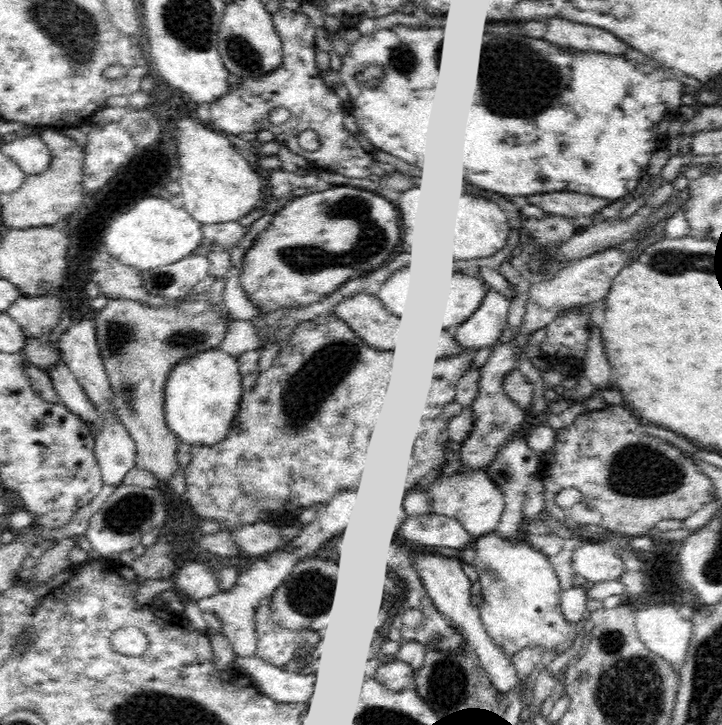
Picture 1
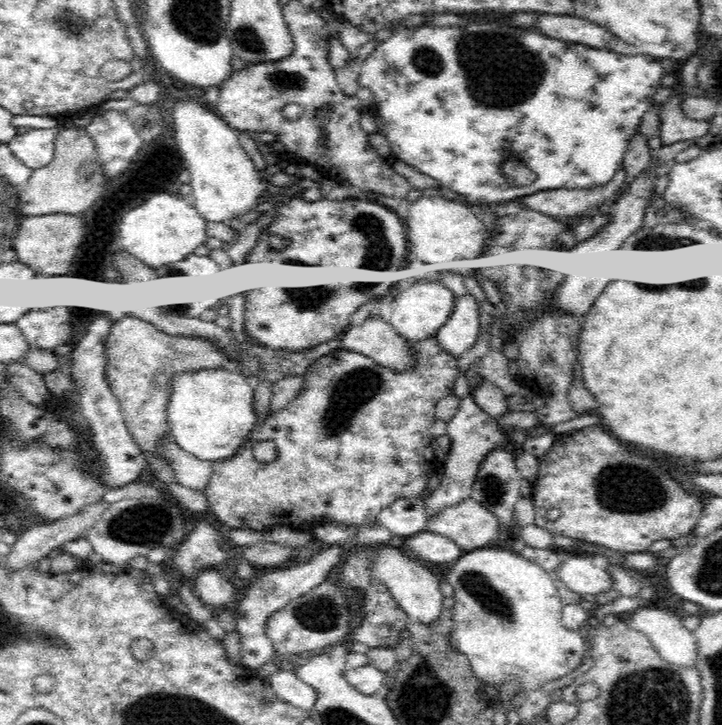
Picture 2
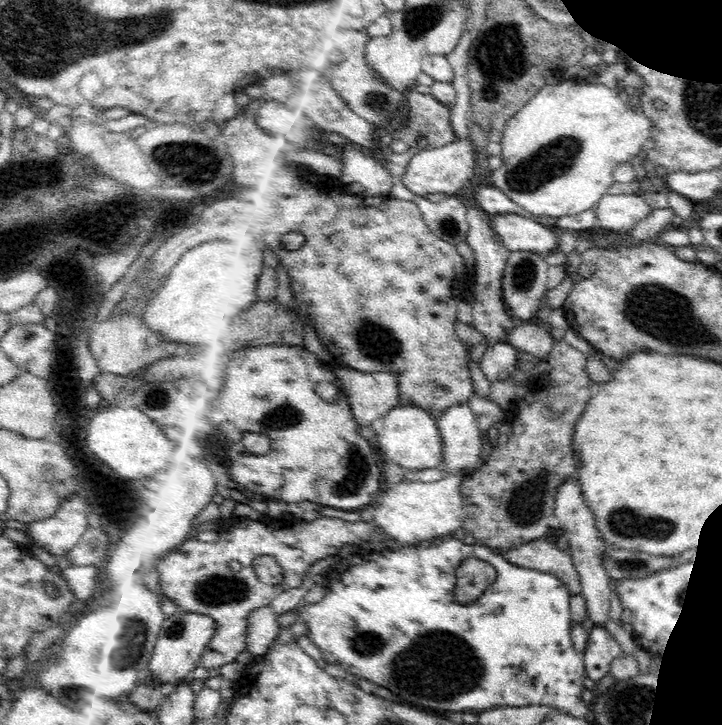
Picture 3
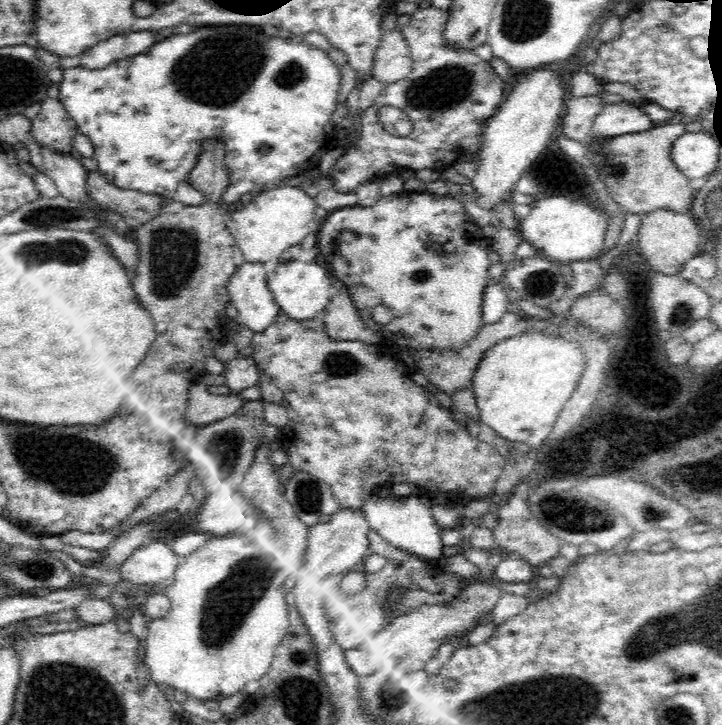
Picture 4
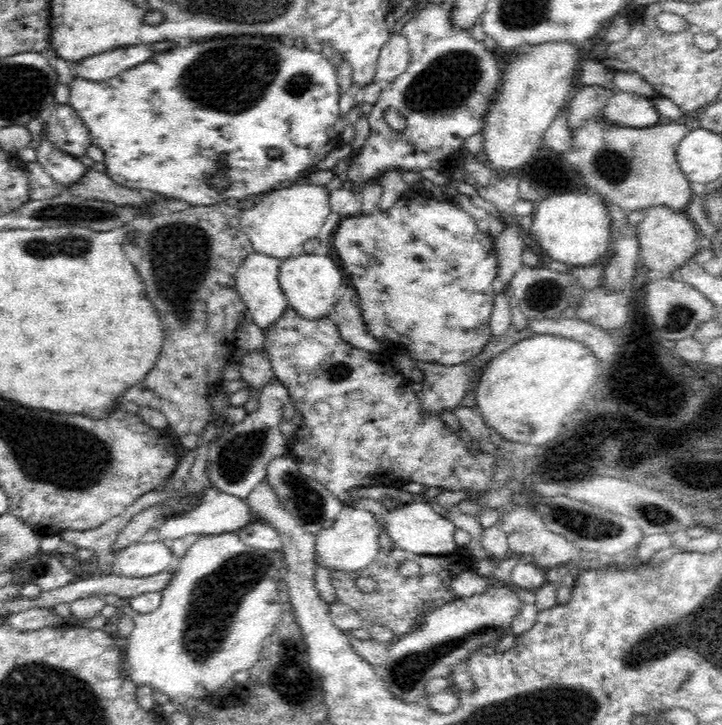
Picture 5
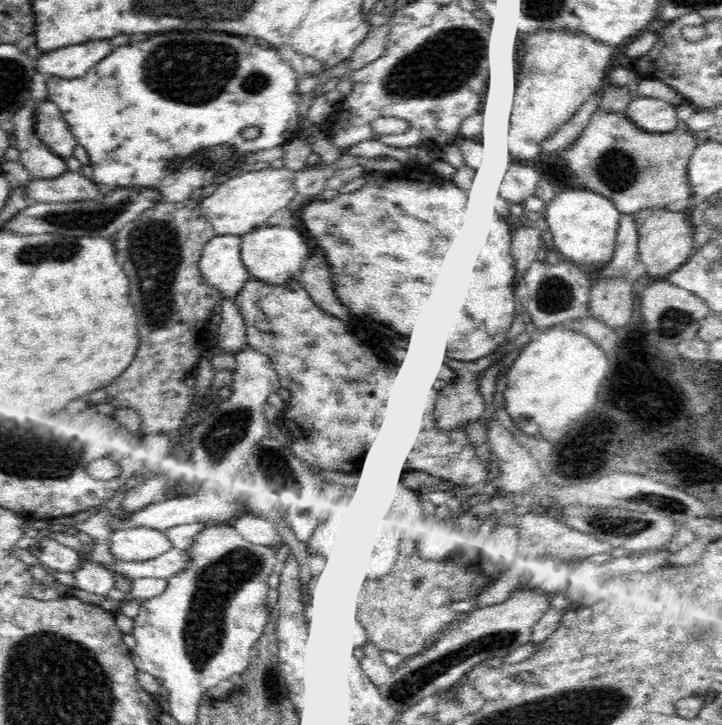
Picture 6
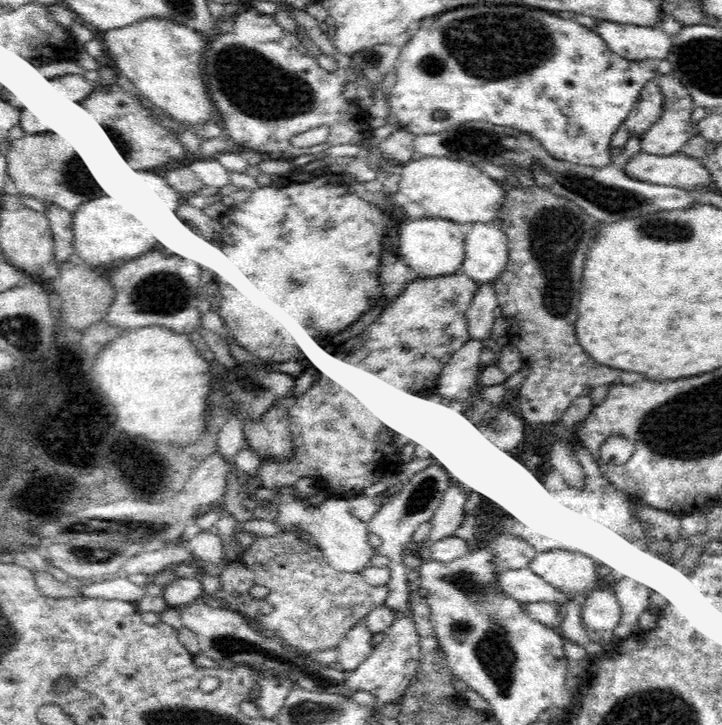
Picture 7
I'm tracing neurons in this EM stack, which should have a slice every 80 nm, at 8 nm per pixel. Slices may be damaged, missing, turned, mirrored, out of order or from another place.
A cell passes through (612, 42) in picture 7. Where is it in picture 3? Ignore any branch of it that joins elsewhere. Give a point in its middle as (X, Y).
(500, 719)

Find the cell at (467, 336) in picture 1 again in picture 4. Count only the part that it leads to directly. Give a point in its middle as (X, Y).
(249, 291)

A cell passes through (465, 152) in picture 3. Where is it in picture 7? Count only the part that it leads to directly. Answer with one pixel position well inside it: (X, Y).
(339, 536)

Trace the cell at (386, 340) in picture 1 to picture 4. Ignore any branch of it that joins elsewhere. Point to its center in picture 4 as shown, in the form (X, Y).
(343, 323)

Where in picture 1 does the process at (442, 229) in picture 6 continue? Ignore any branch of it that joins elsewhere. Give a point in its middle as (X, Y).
(319, 239)

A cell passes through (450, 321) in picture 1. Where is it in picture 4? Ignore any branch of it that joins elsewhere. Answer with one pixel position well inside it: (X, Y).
(302, 289)

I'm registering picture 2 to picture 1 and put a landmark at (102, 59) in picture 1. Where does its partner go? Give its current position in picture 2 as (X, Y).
(108, 57)

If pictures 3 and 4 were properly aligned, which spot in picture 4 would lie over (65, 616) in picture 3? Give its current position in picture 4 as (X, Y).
(584, 53)

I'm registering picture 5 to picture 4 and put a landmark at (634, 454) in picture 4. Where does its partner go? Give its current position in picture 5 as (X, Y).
(644, 458)

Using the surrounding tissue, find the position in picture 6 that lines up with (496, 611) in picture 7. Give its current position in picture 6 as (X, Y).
(207, 592)

